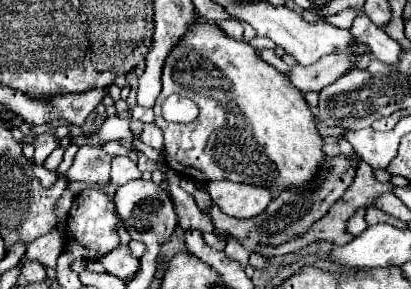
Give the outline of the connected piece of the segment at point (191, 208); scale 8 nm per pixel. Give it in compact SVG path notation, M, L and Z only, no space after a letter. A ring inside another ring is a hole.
M167 170L167 182L169 182L169 198L179 218L179 226L183 230L197 229L202 232L212 232L213 223L208 223L208 216L200 215L194 197L185 190L181 190L179 186L181 176Z

